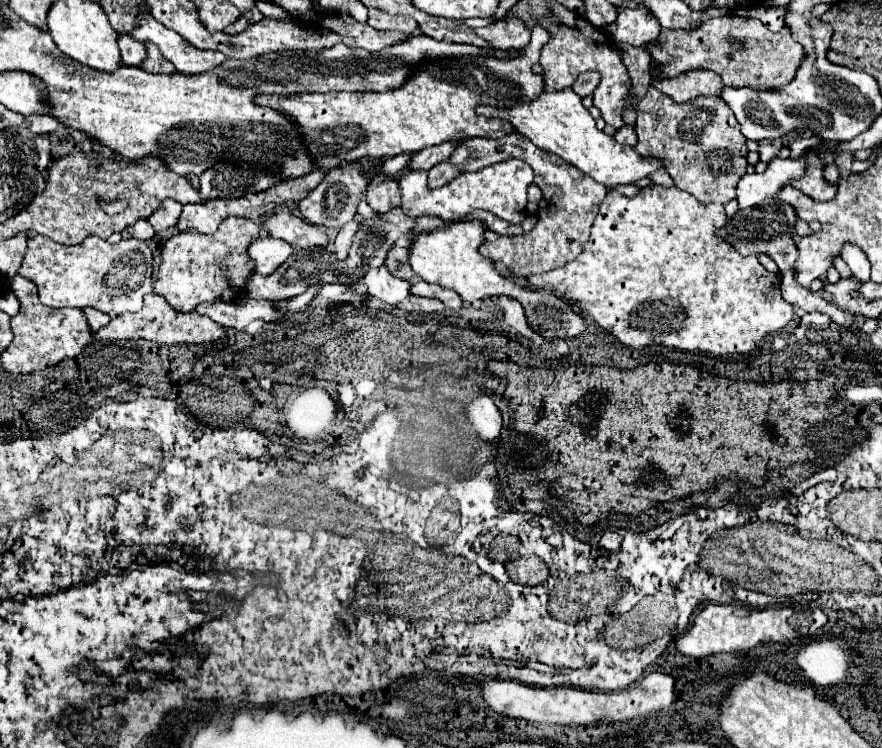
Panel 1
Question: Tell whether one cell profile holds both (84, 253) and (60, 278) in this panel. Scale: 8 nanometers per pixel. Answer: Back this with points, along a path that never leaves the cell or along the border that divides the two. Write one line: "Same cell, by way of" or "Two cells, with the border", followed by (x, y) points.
Same cell, by way of (69, 271)

